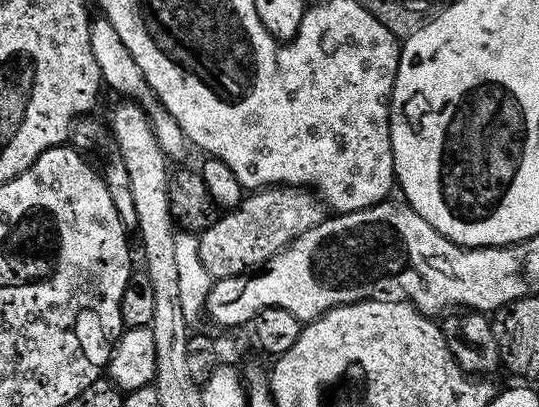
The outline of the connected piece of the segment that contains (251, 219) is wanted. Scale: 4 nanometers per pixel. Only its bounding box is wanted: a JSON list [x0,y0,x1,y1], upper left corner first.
[199,186,325,280]

